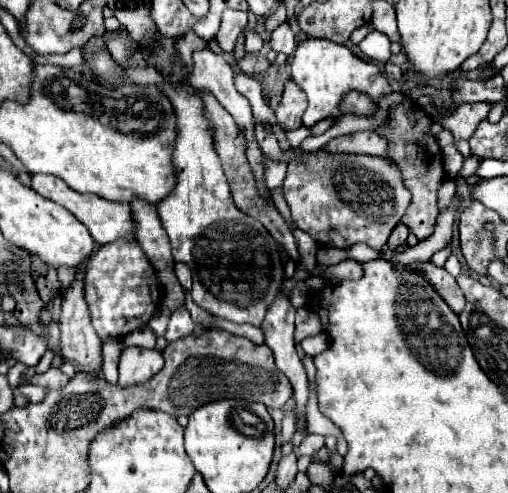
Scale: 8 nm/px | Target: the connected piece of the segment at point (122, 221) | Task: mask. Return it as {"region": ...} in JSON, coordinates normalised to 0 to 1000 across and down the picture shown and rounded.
{"region":[[[65,353],[65,385],[73,394],[81,394],[93,406],[104,406],[108,414],[132,422],[159,454],[171,458],[171,467],[179,471],[183,487],[195,499],[230,491],[230,487],[266,487],[266,454],[262,454],[262,438],[258,438],[258,418],[250,410],[207,410],[203,402],[187,402],[187,394],[152,394],[148,385],[136,385],[136,377],[128,377],[128,369],[104,361],[104,357],[89,357],[89,353]]]}

